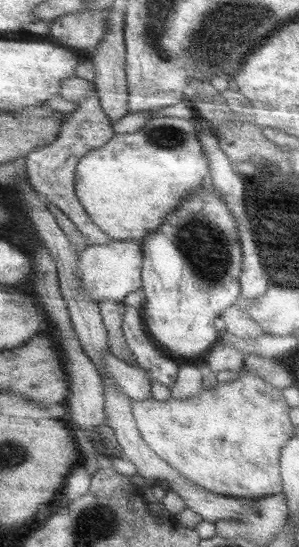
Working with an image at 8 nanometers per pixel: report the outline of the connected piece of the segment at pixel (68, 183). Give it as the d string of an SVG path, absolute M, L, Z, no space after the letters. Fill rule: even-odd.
M99 91L90 97L77 102L79 109L68 113L68 121L64 123L60 137L49 147L40 147L29 154L29 178L41 196L51 203L56 203L66 215L77 225L78 229L88 236L95 244L107 244L112 241L111 236L93 219L85 204L79 198L77 191L78 169L82 159L88 157L94 149L101 149L108 145L118 134L114 121L104 110Z

